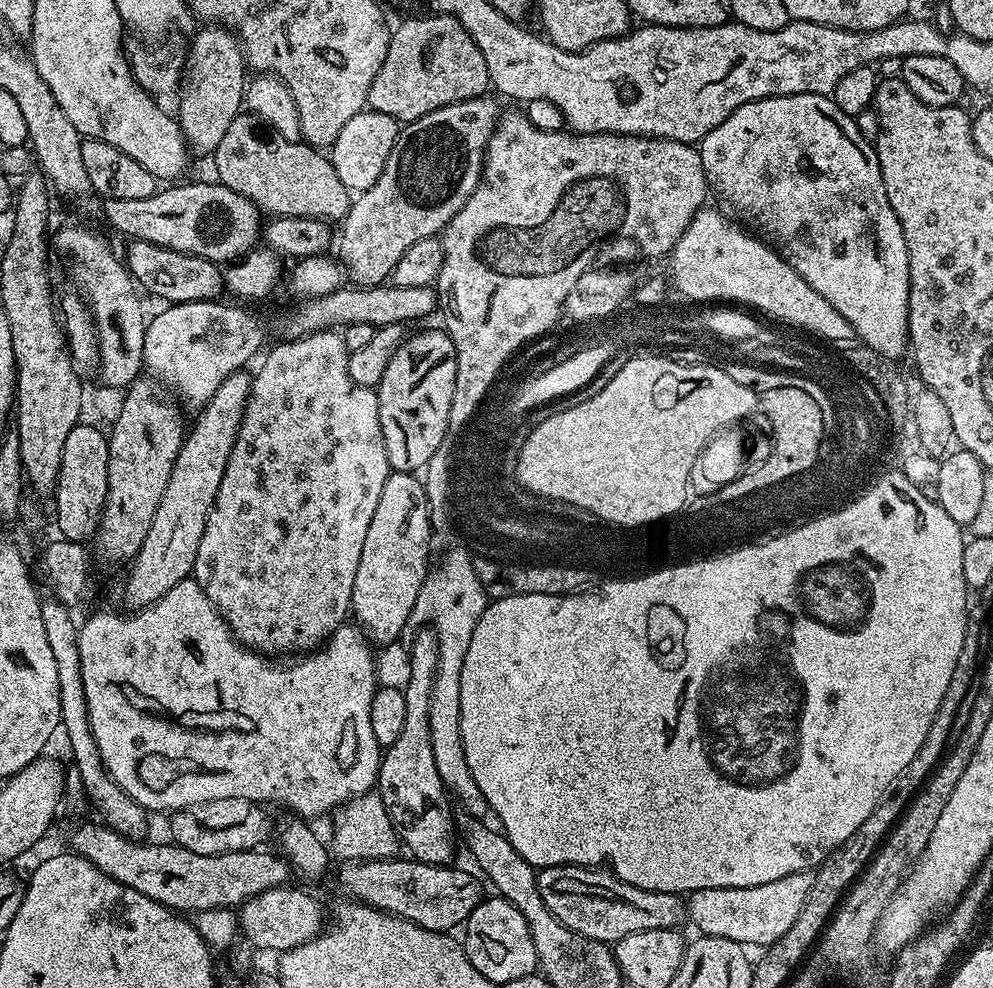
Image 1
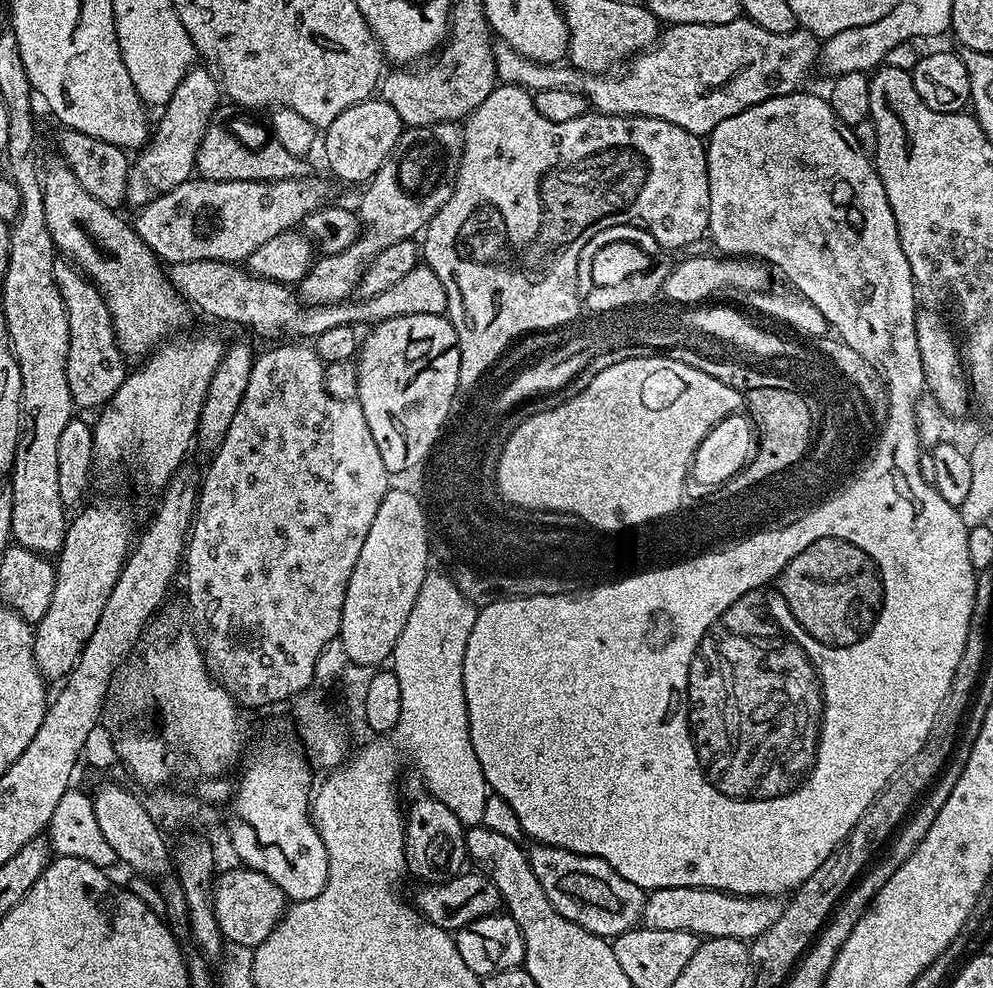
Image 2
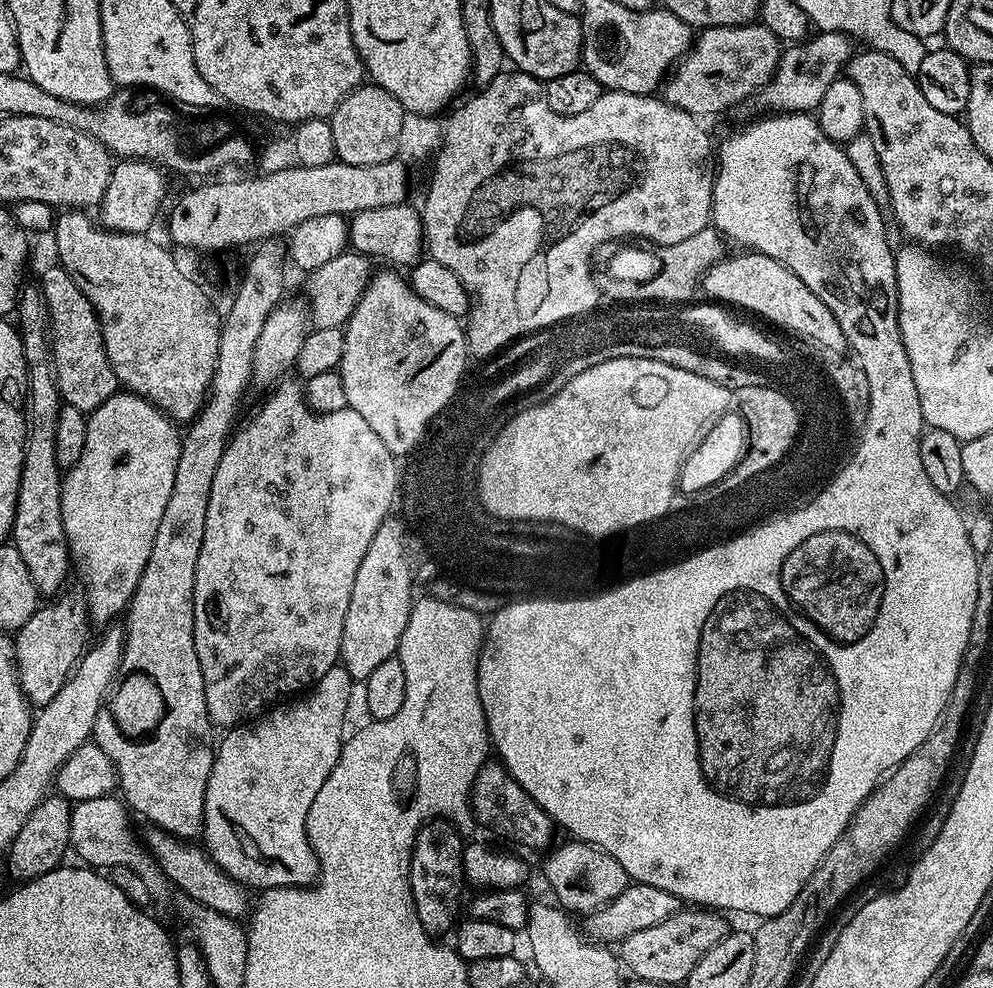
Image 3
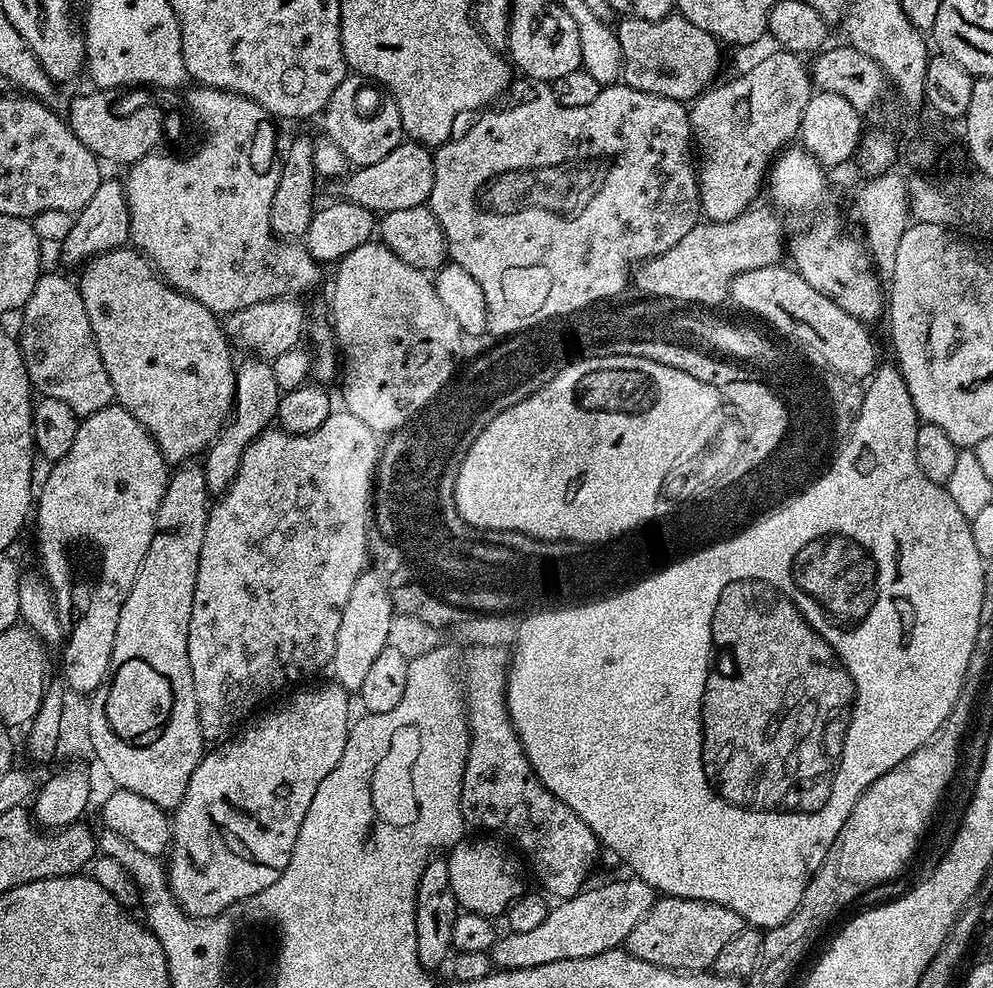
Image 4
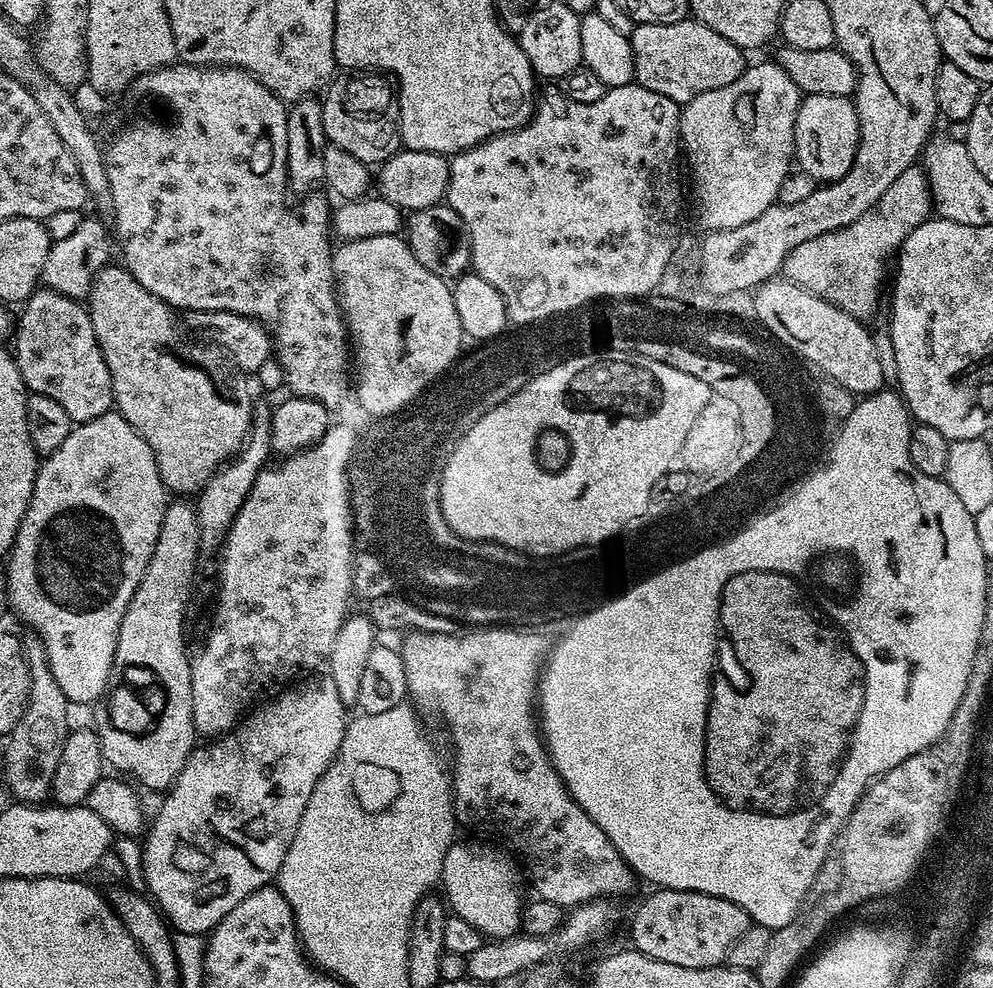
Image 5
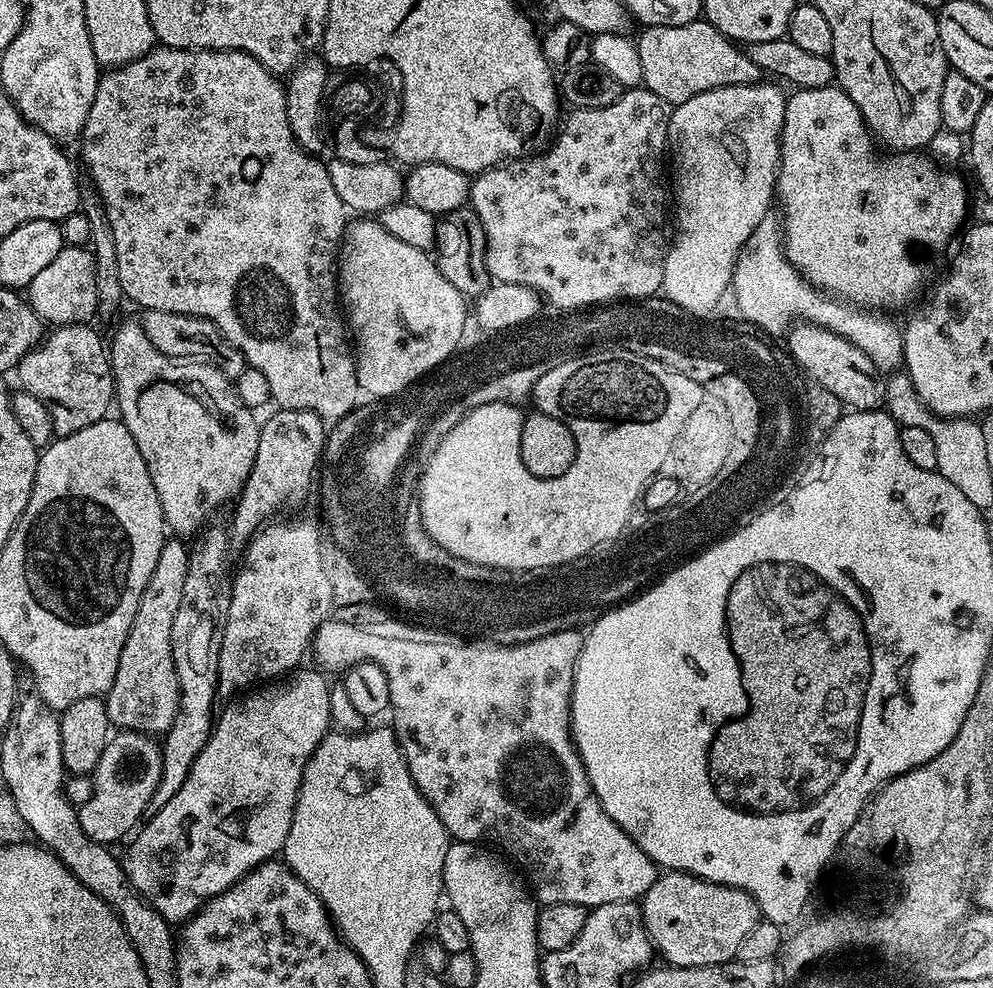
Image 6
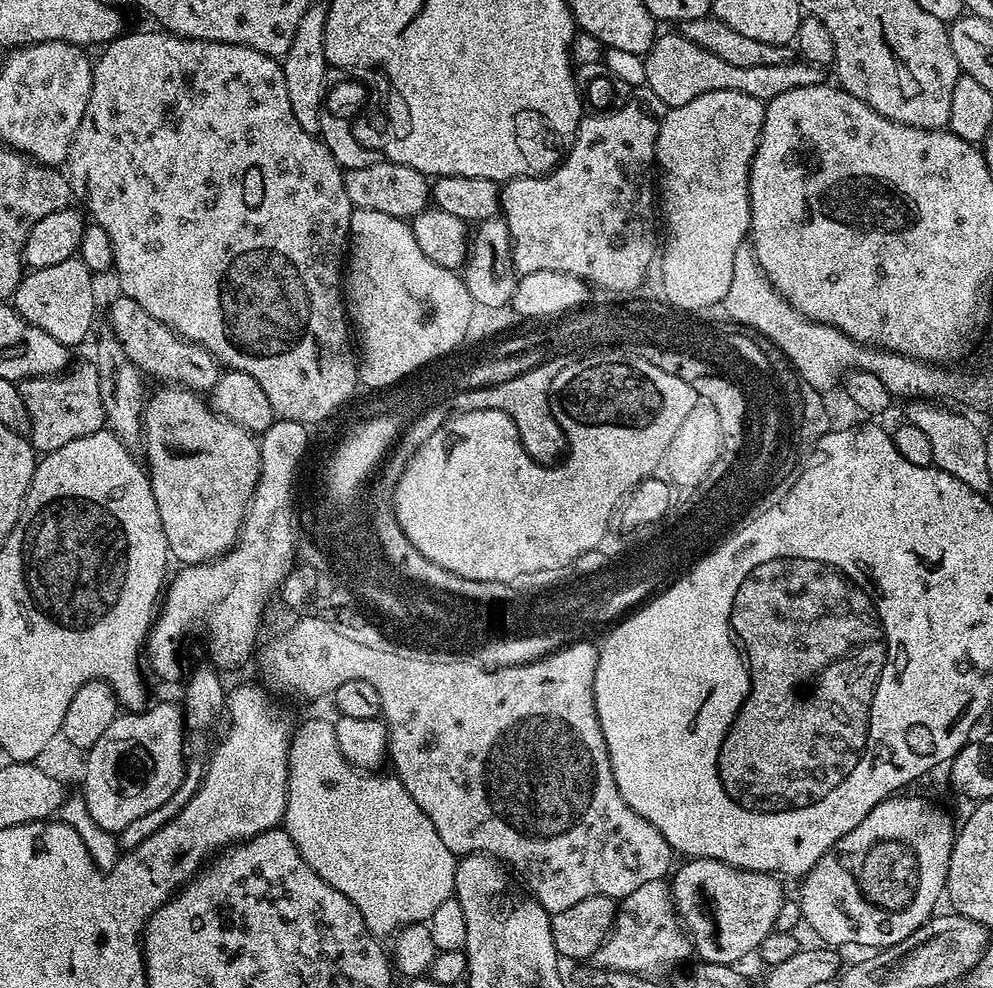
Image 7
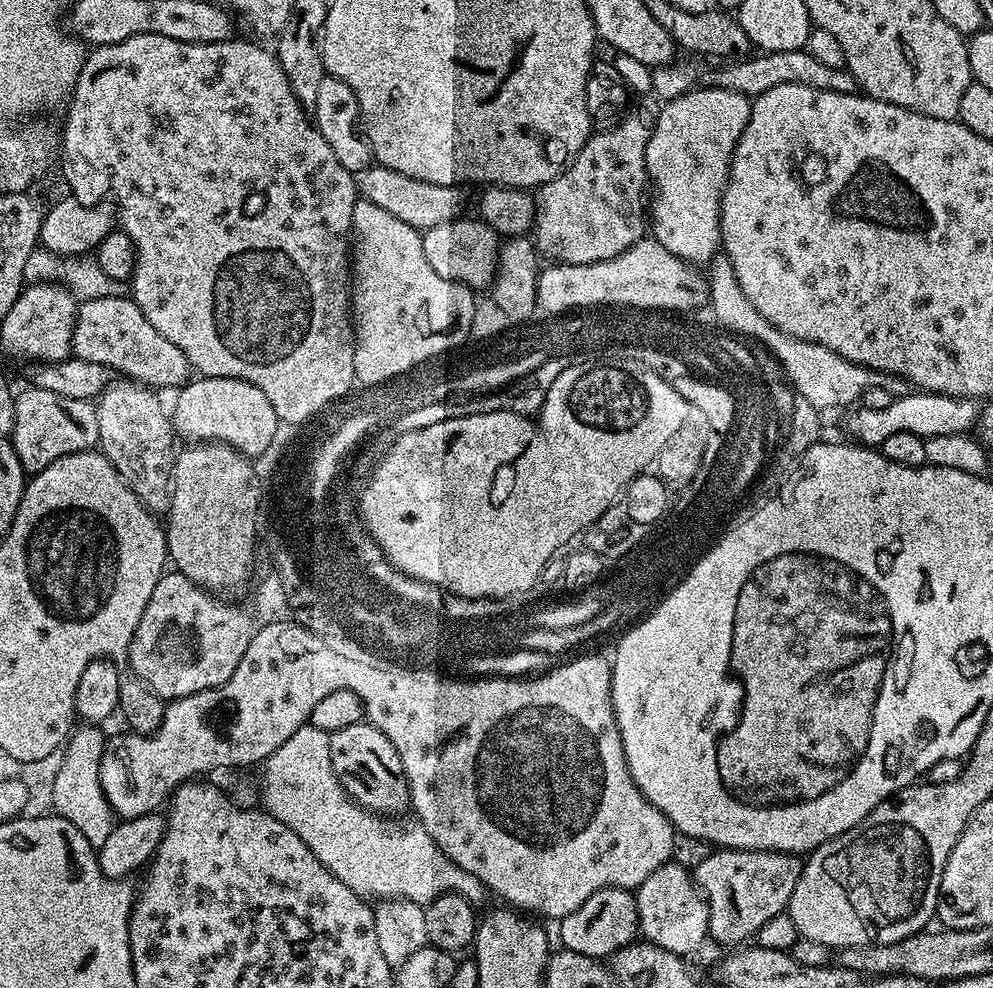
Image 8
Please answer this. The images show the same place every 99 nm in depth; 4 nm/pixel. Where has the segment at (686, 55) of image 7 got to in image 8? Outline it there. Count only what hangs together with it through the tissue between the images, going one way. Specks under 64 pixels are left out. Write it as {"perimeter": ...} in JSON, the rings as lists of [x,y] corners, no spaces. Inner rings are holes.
{"perimeter":[[[804,48],[752,54],[739,62],[728,62],[723,66],[716,66],[713,72],[704,72],[701,76],[698,65],[680,63],[663,64],[660,68],[651,69],[652,88],[657,92],[653,93],[661,101],[667,102],[678,98],[683,92],[690,92],[699,84],[734,90],[749,98],[766,94],[766,90],[774,90],[774,86],[782,86],[783,84],[814,86],[814,90],[830,90],[838,94],[857,94],[858,92],[856,80],[848,73],[847,67],[842,70],[833,70],[832,67],[817,62]]]}

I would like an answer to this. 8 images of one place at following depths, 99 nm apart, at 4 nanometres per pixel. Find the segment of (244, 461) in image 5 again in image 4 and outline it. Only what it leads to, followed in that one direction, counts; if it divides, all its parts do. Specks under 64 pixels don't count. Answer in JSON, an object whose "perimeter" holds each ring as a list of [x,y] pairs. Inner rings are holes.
{"perimeter":[[[248,358],[244,365],[236,368],[236,384],[235,384],[235,402],[233,404],[233,412],[229,417],[229,421],[224,425],[223,430],[216,439],[209,445],[205,453],[202,467],[204,469],[204,477],[206,478],[207,490],[209,495],[223,495],[225,489],[232,484],[233,478],[237,476],[238,466],[241,464],[242,454],[267,429],[274,421],[277,414],[277,408],[280,405],[280,397],[282,391],[276,384],[272,365],[264,358]]]}

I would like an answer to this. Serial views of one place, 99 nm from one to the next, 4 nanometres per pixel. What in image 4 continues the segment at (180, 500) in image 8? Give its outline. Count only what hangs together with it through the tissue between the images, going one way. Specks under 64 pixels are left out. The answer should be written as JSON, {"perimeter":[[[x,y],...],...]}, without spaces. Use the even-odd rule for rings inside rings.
{"perimeter":[[[131,246],[92,257],[83,265],[82,271],[78,287],[98,354],[102,354],[102,366],[106,366],[106,374],[110,374],[115,403],[138,418],[169,465],[195,461],[196,455],[200,456],[228,423],[235,402],[233,349],[217,313],[165,284],[147,259]]]}

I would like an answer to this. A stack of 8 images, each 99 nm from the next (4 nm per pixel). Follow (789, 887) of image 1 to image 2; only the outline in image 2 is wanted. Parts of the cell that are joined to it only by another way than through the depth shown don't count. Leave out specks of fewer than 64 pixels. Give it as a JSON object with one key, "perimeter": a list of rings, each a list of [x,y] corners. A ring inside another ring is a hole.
{"perimeter":[[[674,886],[651,889],[644,897],[640,919],[643,927],[654,930],[686,930],[709,940],[734,938],[751,942],[778,922],[784,905],[785,901],[775,896],[736,896],[713,888]]]}

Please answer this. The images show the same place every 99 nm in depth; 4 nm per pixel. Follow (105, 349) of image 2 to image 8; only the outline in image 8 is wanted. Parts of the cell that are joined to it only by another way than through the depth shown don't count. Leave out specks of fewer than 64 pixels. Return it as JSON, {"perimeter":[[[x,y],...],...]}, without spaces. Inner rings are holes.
{"perimeter":[[[28,386],[25,392],[17,391],[15,398],[16,421],[10,439],[25,473],[41,472],[58,458],[86,452],[99,445],[98,414],[93,401],[62,398],[62,394],[53,394],[51,390],[42,390],[35,386]]]}

